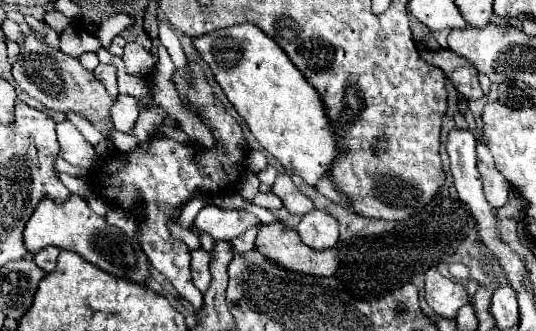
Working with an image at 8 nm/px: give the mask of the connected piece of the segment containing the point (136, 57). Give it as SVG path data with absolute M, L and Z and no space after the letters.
M126 44L122 60L124 60L124 68L130 76L148 78L150 70L154 68L154 60L140 44Z

